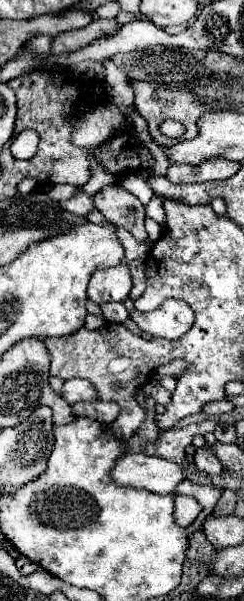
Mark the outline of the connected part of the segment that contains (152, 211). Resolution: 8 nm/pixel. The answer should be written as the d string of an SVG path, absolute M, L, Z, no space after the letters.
M152 196L150 204L146 206L146 216L148 216L148 218L154 218L154 220L162 226L162 230L164 230L164 208L162 208L162 198Z

